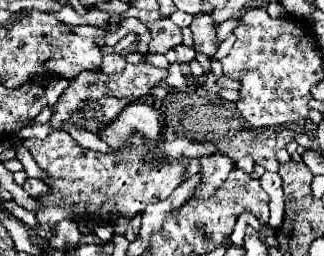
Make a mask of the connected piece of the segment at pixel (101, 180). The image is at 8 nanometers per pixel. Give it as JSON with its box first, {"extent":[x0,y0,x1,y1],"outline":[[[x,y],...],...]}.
{"extent":[23,131,185,237],"outline":[[[53,131],[45,139],[27,139],[23,143],[31,151],[37,165],[49,173],[45,183],[51,185],[51,191],[37,197],[41,207],[37,213],[41,225],[37,229],[39,237],[51,237],[49,227],[57,225],[61,219],[71,219],[73,211],[99,223],[111,223],[121,215],[131,219],[133,215],[143,213],[147,203],[155,203],[171,195],[171,191],[181,183],[185,167],[177,163],[161,163],[159,157],[143,163],[145,155],[153,151],[161,141],[149,143],[141,135],[133,135],[129,141],[131,147],[125,147],[119,155],[105,155],[85,149],[67,131]]]}

